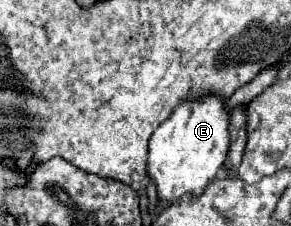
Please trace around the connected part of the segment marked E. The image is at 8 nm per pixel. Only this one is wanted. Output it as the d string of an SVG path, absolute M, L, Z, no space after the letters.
M206 94L176 106L170 118L154 130L148 150L148 176L154 178L160 200L172 204L184 194L204 192L206 184L216 178L226 160L230 146L228 124L230 112L226 110L226 98Z

